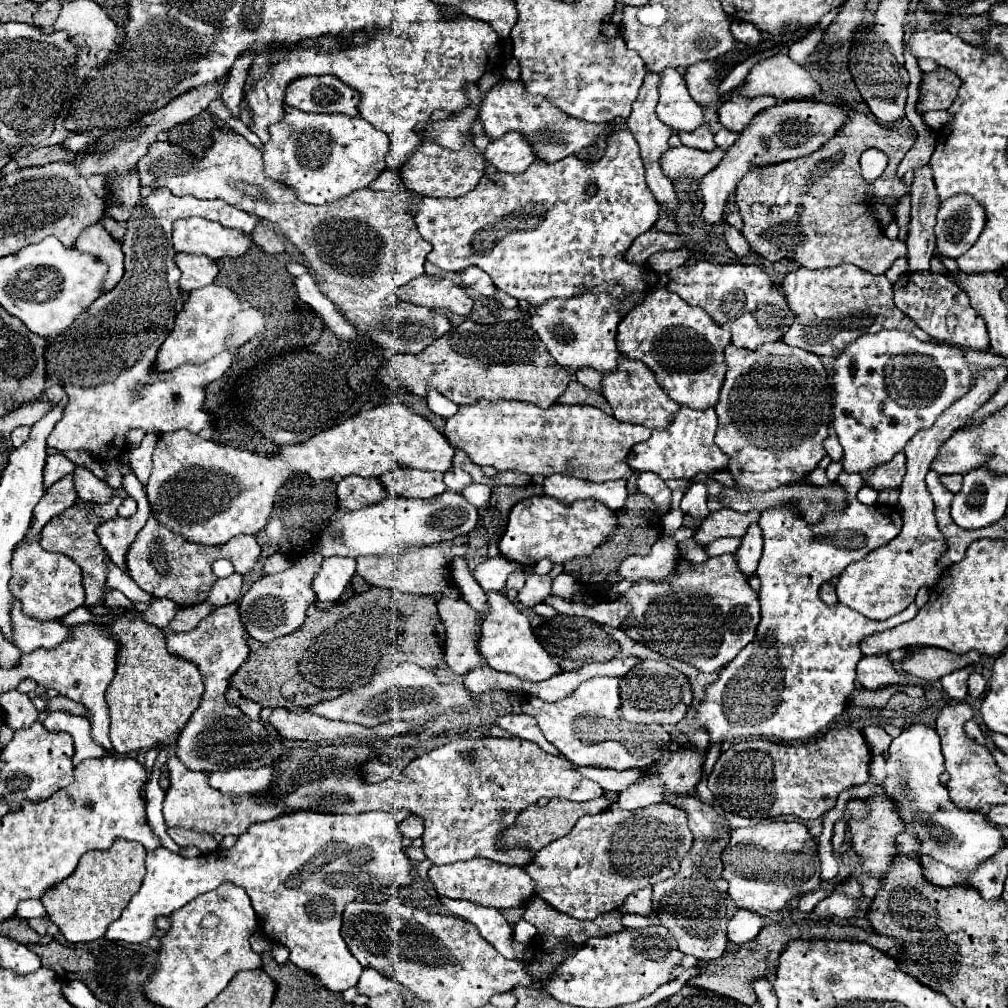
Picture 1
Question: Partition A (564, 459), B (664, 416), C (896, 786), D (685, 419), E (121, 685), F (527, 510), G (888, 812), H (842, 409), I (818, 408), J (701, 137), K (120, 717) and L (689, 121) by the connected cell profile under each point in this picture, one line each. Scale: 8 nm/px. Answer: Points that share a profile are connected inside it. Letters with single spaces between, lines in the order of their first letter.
A
B
C
D
E K
F
G
H
I
J
L

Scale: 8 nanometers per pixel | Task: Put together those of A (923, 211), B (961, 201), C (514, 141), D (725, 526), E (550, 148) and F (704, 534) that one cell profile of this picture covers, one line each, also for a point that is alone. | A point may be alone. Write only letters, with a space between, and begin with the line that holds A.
A
B
C
D F
E

